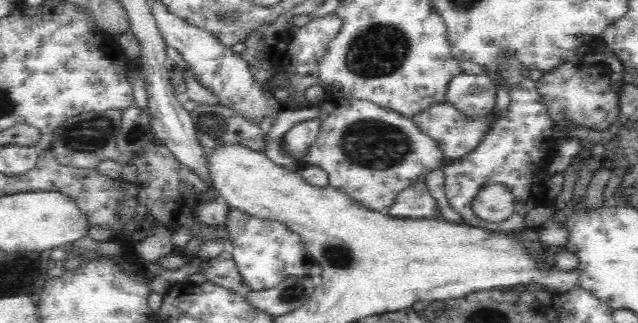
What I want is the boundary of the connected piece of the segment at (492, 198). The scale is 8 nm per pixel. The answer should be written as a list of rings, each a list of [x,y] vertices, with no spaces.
[[[490,183],[480,189],[480,193],[473,201],[473,211],[476,218],[486,224],[506,222],[514,214],[512,194],[504,185]]]

